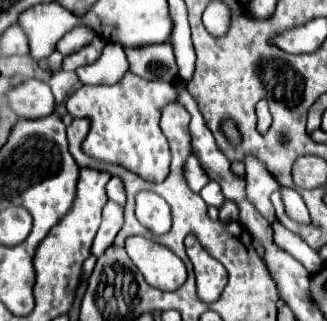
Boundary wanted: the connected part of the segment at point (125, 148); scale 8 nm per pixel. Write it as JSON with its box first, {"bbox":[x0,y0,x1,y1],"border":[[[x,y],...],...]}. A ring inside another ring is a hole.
{"bbox":[66,72,176,182],"border":[[[128,72],[114,86],[82,86],[68,98],[66,108],[72,116],[88,116],[92,120],[90,132],[82,142],[84,154],[124,166],[148,182],[162,182],[168,176],[170,150],[158,122],[162,108],[174,100],[176,88],[172,84],[144,80]]]}

